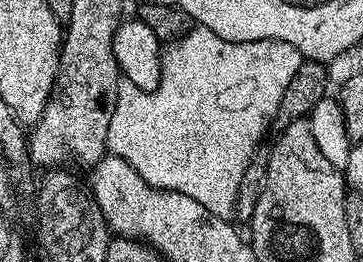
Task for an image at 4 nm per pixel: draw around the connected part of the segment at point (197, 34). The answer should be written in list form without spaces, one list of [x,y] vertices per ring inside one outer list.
[[[193,26],[181,40],[171,41],[163,49],[161,82],[155,90],[143,92],[125,78],[121,79],[114,118],[110,118],[107,151],[134,166],[150,188],[194,198],[210,214],[231,217],[236,211],[242,174],[246,174],[248,163],[261,147],[260,139],[269,134],[286,86],[301,63],[297,48],[281,40],[230,42],[218,38],[214,30]]]

